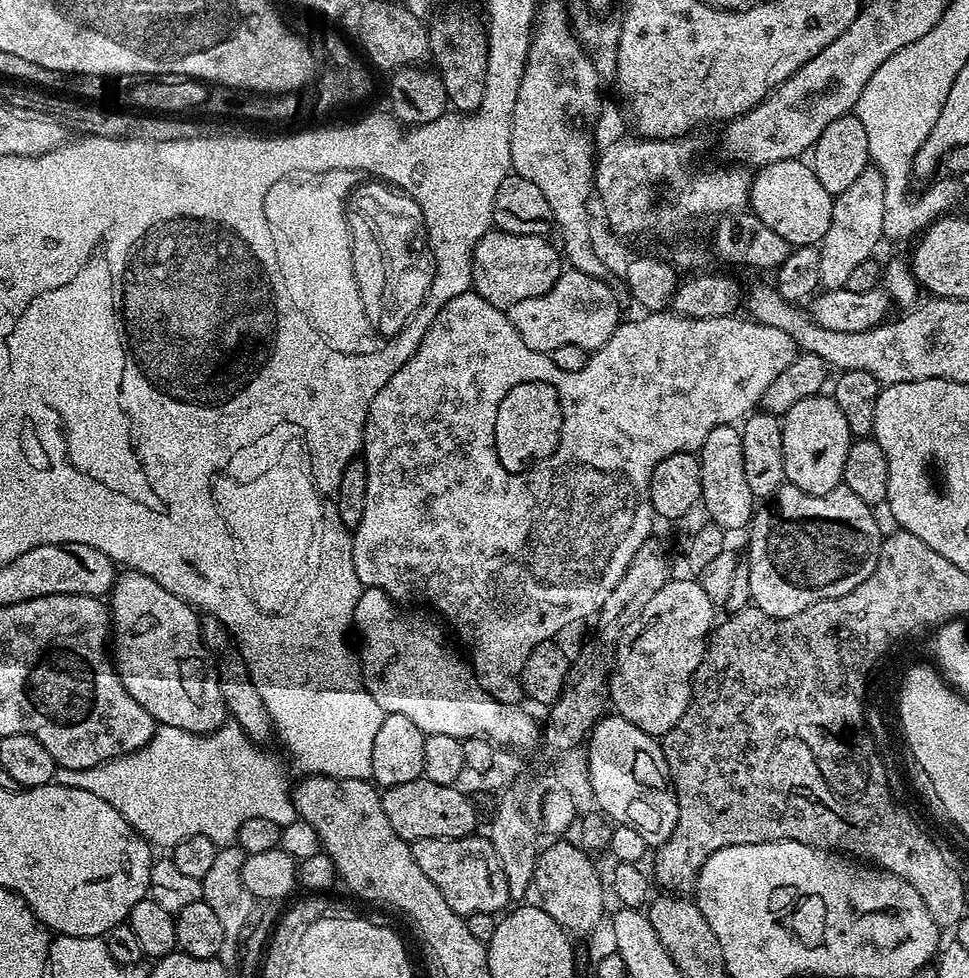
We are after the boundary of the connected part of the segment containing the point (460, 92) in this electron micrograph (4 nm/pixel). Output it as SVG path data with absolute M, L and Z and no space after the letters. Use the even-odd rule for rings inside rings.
M448 12L445 16L438 17L433 24L431 22L428 36L430 60L442 78L442 86L446 86L449 105L460 114L476 112L486 90L488 61L488 40L481 25L479 28L474 21L467 20L460 12Z

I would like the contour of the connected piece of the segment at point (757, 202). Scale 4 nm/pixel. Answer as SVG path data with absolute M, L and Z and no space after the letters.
M800 158L783 160L765 164L757 172L760 173L752 176L752 189L748 192L752 215L766 222L774 234L782 234L790 246L819 245L826 230L830 230L834 198L822 187L822 182L818 182L811 163Z

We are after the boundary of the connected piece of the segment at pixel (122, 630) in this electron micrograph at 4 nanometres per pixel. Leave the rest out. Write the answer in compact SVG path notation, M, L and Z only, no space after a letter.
M124 570L117 575L110 593L110 652L126 694L156 719L157 725L207 736L226 723L226 709L216 673L216 663L206 650L200 633L200 616L188 601L170 594L154 578Z

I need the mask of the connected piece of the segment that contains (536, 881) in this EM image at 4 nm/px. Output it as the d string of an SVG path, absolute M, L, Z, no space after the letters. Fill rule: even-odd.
M562 838L553 841L548 848L541 849L541 852L537 855L535 876L533 878L533 885L535 892L537 891L540 896L540 907L546 910L548 914L559 925L562 925L565 931L569 933L582 936L589 935L590 931L599 923L604 914L604 892L606 896L606 888L602 886L600 876L593 864L588 858L589 853L578 844L572 844L566 839Z

